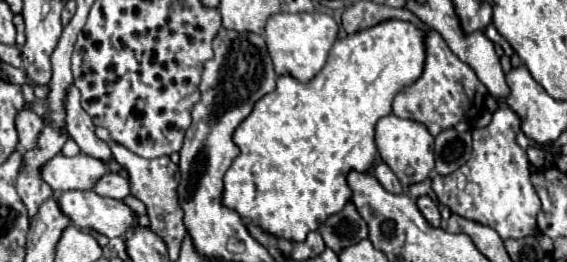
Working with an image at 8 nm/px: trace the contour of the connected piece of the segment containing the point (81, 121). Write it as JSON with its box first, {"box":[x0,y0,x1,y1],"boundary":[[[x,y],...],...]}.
{"box":[65,86,125,176],"boundary":[[[71,86],[67,92],[65,110],[67,110],[67,132],[77,142],[81,152],[105,162],[111,172],[125,176],[125,168],[121,168],[121,164],[117,164],[117,160],[113,160],[109,144],[95,136],[95,126],[93,126],[89,114],[81,108],[79,90],[75,86]]]}

